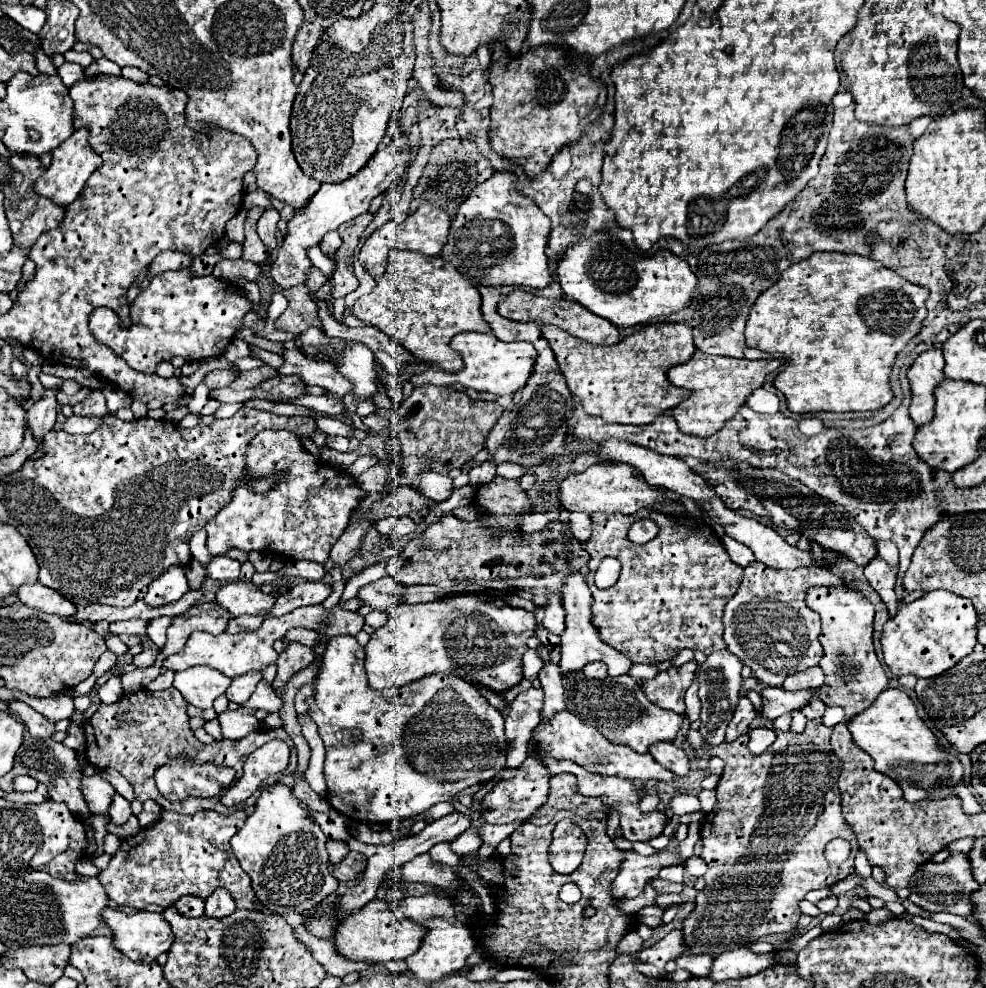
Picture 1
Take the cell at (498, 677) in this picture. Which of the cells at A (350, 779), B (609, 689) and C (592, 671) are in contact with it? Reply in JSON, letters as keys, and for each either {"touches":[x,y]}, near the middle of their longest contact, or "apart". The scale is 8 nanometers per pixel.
{"A":{"touches":[412,681]},"B":"apart","C":"apart"}

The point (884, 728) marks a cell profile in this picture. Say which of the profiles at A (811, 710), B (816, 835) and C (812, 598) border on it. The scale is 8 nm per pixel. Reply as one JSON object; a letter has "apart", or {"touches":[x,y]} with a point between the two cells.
{"A":"apart","B":"apart","C":{"touches":[869,706]}}

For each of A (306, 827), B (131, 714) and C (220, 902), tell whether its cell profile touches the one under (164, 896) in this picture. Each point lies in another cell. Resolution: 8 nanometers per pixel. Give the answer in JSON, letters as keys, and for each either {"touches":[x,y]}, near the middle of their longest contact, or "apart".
{"A":{"touches":[243,869]},"B":{"touches":[221,812]},"C":{"touches":[227,891]}}

